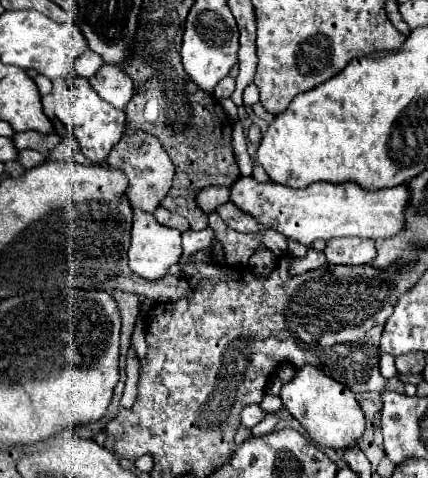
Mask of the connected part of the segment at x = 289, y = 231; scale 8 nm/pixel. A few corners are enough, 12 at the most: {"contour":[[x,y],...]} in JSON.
{"contour":[[240,177],[230,201],[260,225],[316,239],[404,229],[406,185],[292,189]]}

